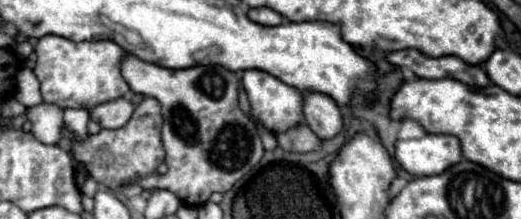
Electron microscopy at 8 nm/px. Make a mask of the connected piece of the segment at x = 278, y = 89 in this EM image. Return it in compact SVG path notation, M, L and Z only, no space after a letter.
M246 70L242 86L248 94L252 114L270 132L284 132L304 122L304 114L300 114L302 92L280 82L276 76L262 70Z

